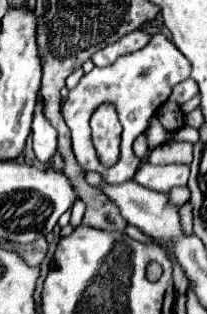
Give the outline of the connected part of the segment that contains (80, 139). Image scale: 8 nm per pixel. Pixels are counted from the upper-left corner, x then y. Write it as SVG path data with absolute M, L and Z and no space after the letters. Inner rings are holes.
M163 34L153 36L145 48L117 58L111 66L93 68L89 74L85 74L79 80L79 84L69 92L67 102L61 106L65 124L71 130L71 142L73 142L73 152L75 152L77 164L83 170L99 172L103 176L103 180L109 184L123 184L123 182L131 180L141 164L139 158L135 158L135 154L133 154L133 148L131 148L133 140L147 130L151 116L171 96L173 86L187 80L189 74L191 74L191 64L175 48L175 44L169 38L165 38ZM101 104L113 104L119 112L119 122L123 126L121 158L113 168L105 168L97 162L97 154L95 154L93 142L89 138L89 118Z

